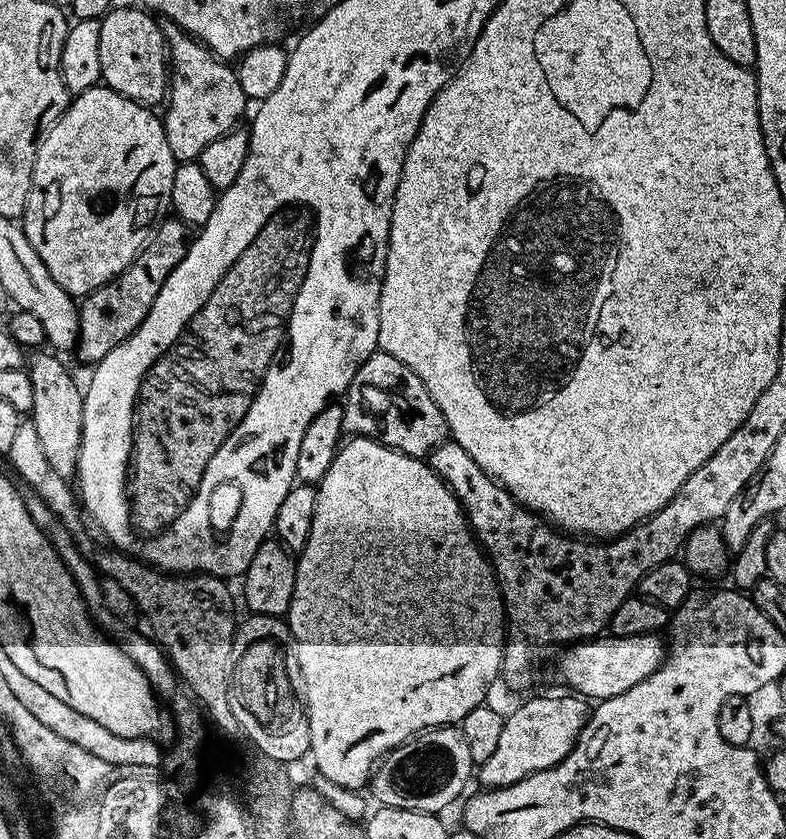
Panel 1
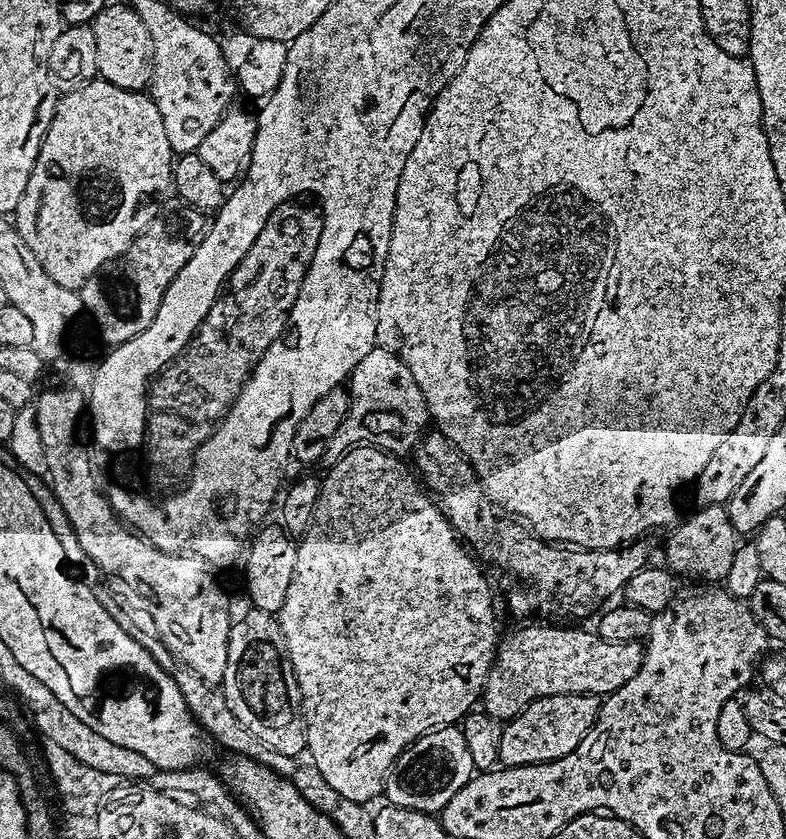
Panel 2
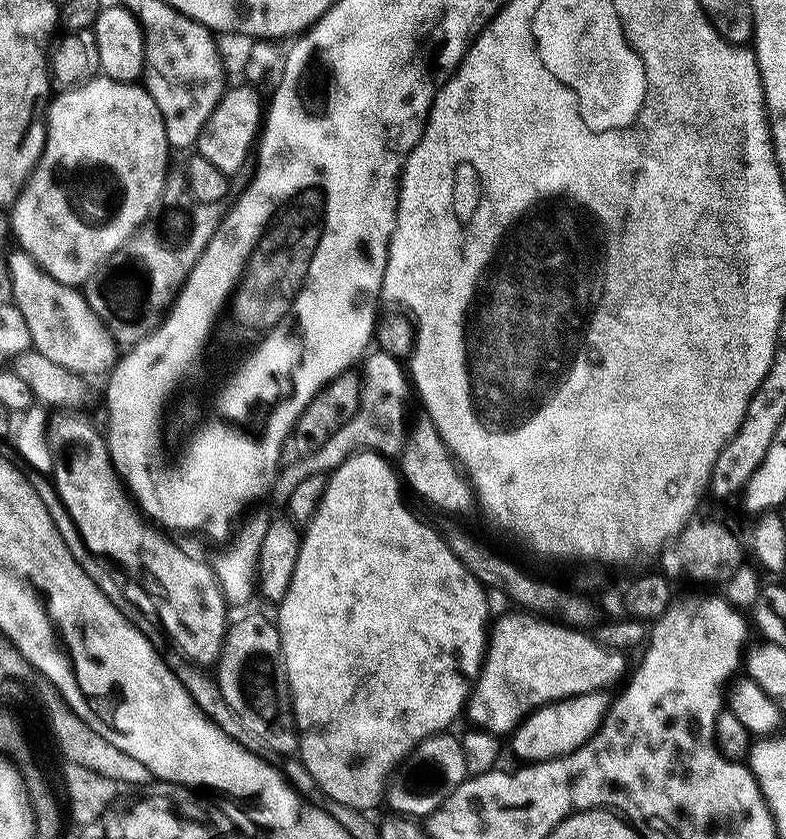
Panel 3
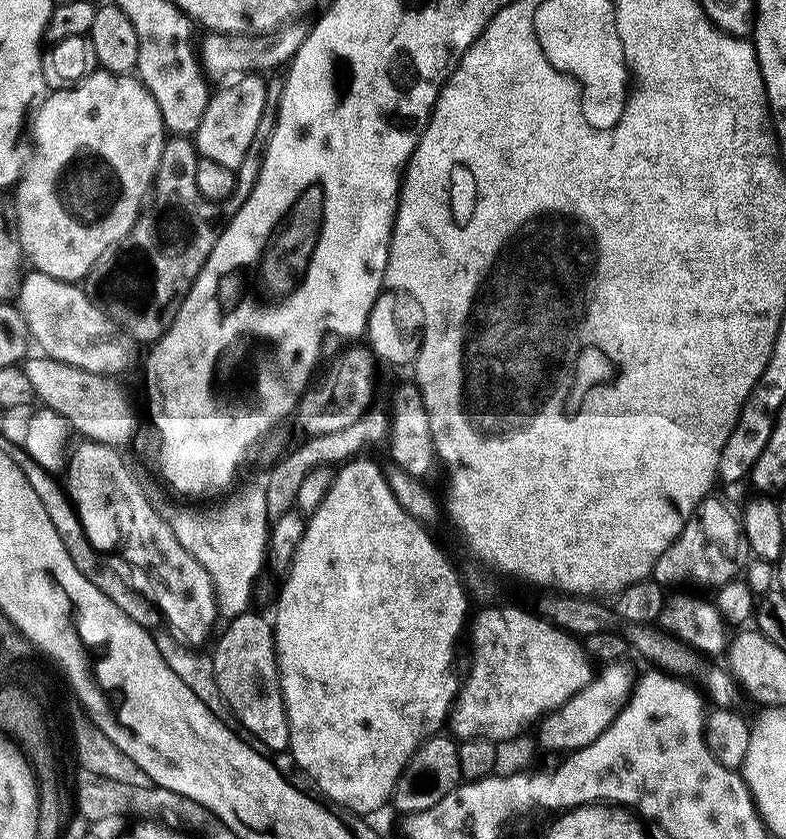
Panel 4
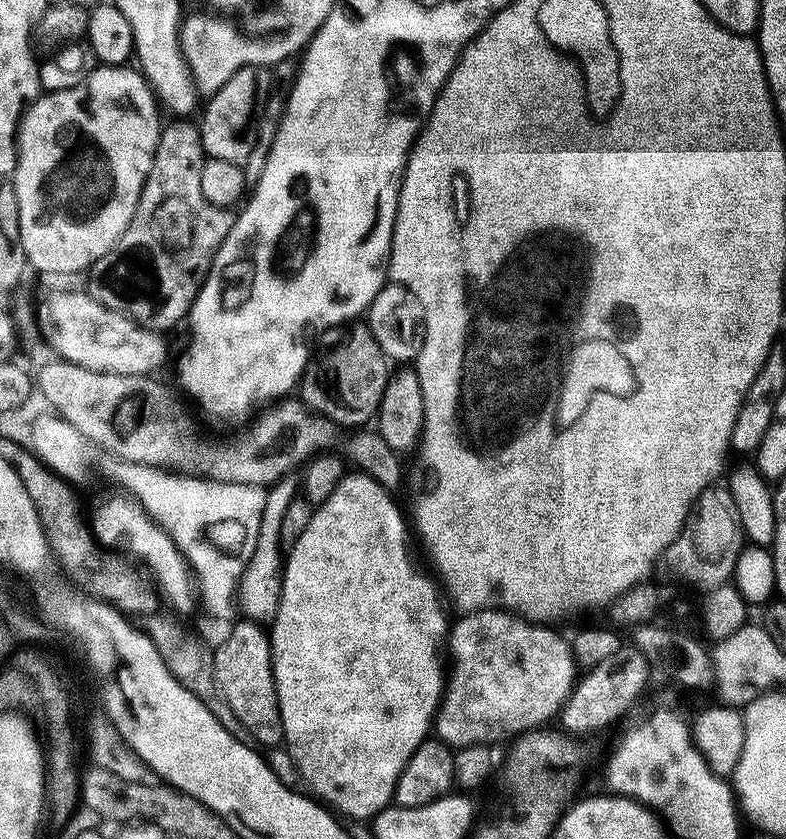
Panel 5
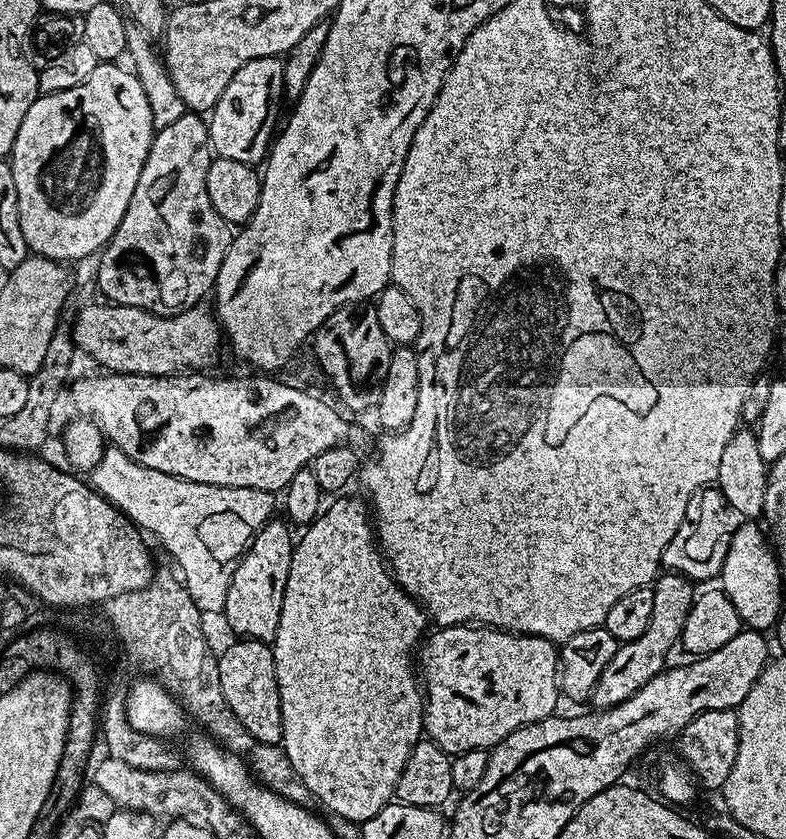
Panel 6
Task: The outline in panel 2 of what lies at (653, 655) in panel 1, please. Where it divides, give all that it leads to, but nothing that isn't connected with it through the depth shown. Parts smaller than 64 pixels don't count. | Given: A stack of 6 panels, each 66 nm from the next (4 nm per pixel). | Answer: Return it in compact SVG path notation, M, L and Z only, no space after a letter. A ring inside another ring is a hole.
M528 624L499 637L496 657L484 683L482 711L497 722L507 722L538 698L570 694L604 698L630 682L643 661L644 648L639 643L611 644L584 628Z

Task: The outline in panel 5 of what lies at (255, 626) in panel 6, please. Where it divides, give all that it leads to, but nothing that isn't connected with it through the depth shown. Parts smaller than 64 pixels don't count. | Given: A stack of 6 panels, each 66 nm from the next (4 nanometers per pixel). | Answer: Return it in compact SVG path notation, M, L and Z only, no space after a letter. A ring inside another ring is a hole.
M289 474L277 480L266 491L266 506L262 510L260 525L254 537L252 555L247 557L244 573L240 576L240 608L247 619L261 625L267 625L276 619L276 611L280 605L280 591L284 581L285 553L280 553L282 541L282 514L286 514L290 502L297 499L298 480Z

